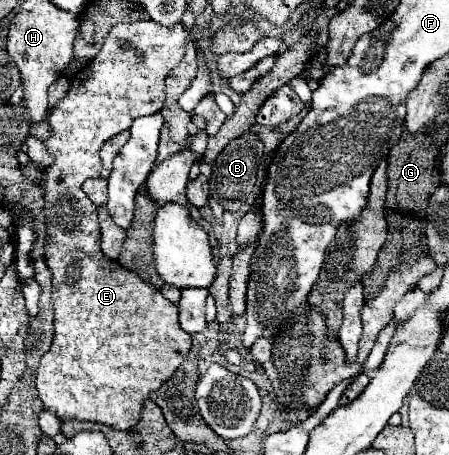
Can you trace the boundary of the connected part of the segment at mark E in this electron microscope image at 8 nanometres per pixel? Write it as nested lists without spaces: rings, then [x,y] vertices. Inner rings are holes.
[[[153,20],[115,24],[99,54],[83,66],[73,78],[71,88],[63,100],[55,104],[49,112],[49,124],[53,136],[45,140],[47,152],[53,156],[53,164],[45,166],[39,162],[29,162],[19,166],[27,180],[37,182],[43,188],[45,198],[45,222],[47,222],[47,242],[45,242],[45,262],[53,274],[53,306],[55,306],[55,336],[49,352],[43,354],[35,386],[39,398],[49,412],[53,412],[61,422],[97,422],[117,430],[129,430],[141,420],[143,404],[149,396],[177,372],[177,368],[187,360],[191,348],[191,334],[183,332],[179,326],[179,308],[167,304],[167,300],[153,292],[153,288],[141,278],[127,272],[117,262],[103,256],[99,248],[99,222],[97,206],[85,196],[83,182],[97,178],[103,170],[99,150],[103,142],[121,130],[129,130],[133,120],[139,116],[155,114],[165,102],[165,78],[183,60],[187,46],[197,40],[195,30],[187,30],[183,24],[161,26]],[[119,42],[129,42],[133,48],[141,50],[143,56],[133,54],[133,50],[121,50]]]

